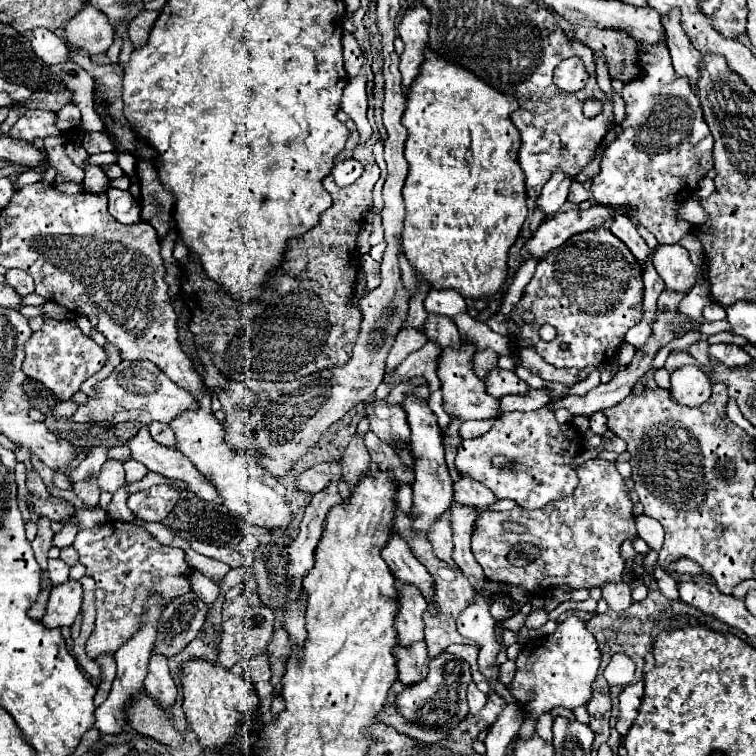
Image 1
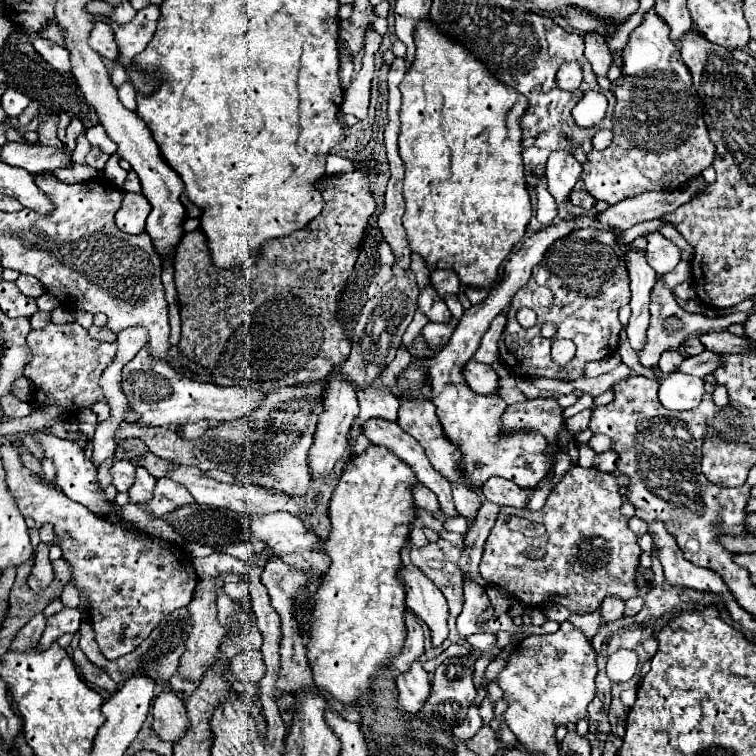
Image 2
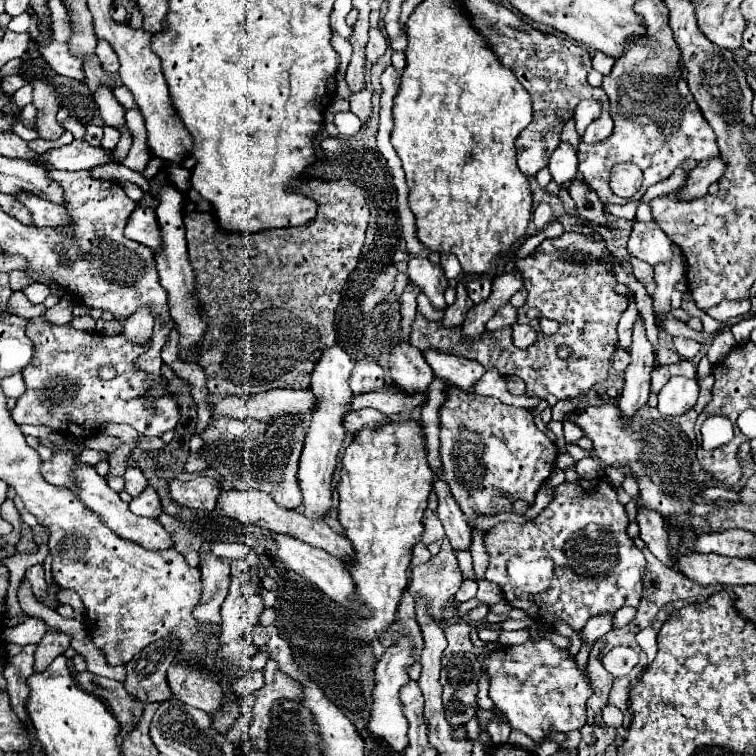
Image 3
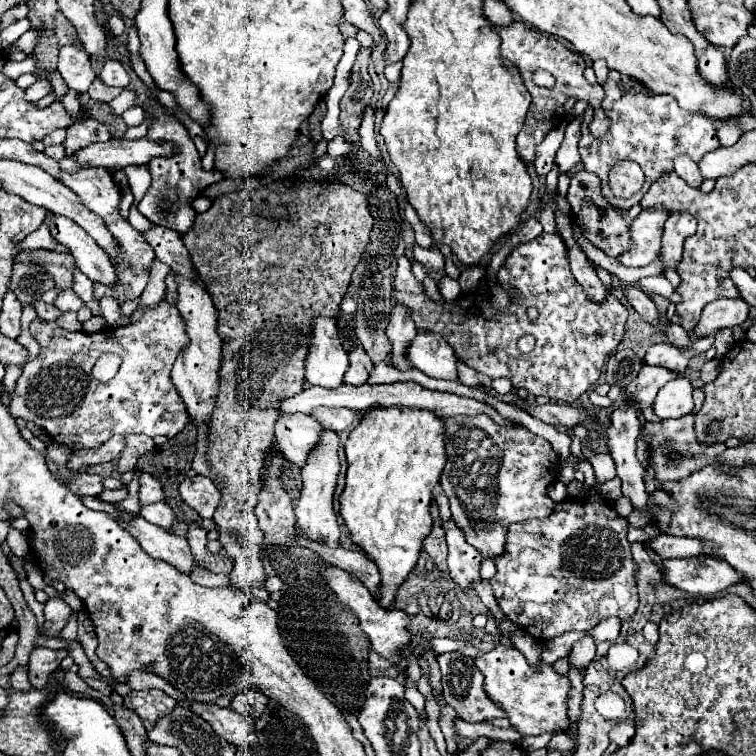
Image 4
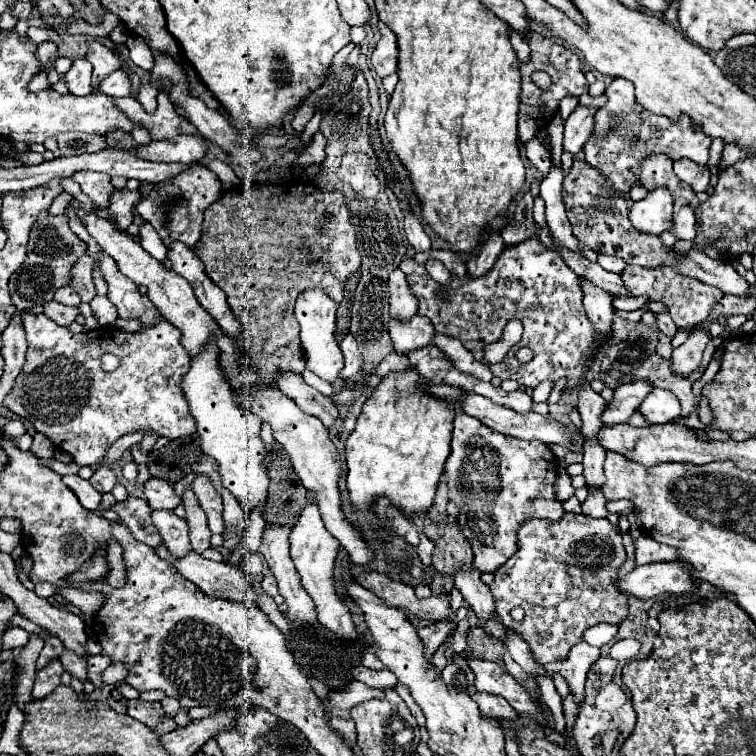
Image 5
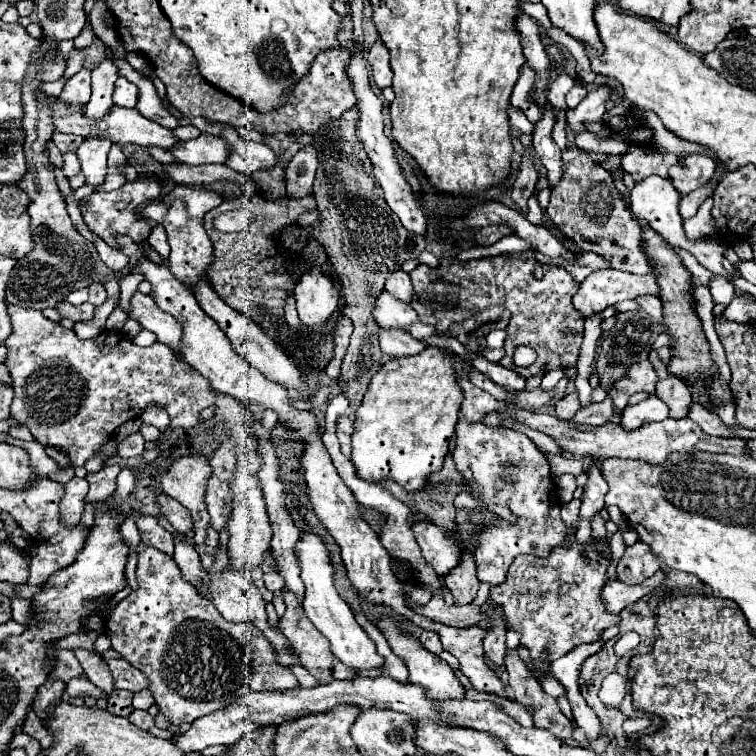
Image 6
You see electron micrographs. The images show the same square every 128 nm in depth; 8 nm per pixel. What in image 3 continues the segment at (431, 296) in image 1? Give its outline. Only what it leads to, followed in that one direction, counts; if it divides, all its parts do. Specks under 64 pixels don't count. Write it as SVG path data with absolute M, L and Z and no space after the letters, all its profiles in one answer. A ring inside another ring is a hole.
M442 254L440 266L444 268L444 274L446 274L446 278L448 278L448 280L454 280L454 278L462 272L458 258L456 258L456 256L452 256L452 254Z

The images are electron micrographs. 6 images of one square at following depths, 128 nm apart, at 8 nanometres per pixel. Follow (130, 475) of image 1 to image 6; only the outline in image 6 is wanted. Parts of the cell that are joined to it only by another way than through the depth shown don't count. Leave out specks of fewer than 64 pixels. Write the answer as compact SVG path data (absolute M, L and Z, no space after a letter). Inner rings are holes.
M174 532L174 560L180 566L184 578L188 582L192 582L200 590L200 594L204 596L206 592L198 582L200 578L204 578L204 568L200 564L200 556L198 556L194 544L180 532Z

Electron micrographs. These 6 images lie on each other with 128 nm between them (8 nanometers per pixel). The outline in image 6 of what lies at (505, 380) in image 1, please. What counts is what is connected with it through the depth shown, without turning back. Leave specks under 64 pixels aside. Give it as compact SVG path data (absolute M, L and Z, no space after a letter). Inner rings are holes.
M382 292L374 304L374 318L382 328L396 328L404 330L418 322L416 312L410 304L402 304L400 300L392 298L388 292Z

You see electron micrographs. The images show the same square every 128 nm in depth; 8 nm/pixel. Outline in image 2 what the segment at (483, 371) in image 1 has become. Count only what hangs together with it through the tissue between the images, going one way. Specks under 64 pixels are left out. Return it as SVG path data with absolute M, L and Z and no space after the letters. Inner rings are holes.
M498 314L498 316L492 320L488 332L484 334L484 338L482 338L482 342L480 342L480 348L478 348L476 354L474 354L474 358L476 358L478 362L492 364L492 362L498 358L498 340L500 340L500 334L502 334L502 314Z

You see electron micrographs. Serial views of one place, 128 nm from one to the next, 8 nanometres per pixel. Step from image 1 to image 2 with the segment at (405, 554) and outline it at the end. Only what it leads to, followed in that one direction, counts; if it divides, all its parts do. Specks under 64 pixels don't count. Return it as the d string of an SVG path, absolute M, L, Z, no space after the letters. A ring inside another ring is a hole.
M402 564L396 572L398 580L402 580L406 588L406 606L412 610L420 620L424 620L432 632L432 644L440 646L448 636L448 604L444 594L426 580L424 572L414 564Z

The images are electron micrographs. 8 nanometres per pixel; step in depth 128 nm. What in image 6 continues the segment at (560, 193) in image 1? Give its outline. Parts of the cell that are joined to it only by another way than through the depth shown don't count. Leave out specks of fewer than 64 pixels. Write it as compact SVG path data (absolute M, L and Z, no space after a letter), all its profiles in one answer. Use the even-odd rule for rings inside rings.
M606 88L592 90L574 110L566 110L566 120L568 120L572 134L582 134L588 130L584 128L584 124L594 124L596 120L602 120L608 98L610 94Z

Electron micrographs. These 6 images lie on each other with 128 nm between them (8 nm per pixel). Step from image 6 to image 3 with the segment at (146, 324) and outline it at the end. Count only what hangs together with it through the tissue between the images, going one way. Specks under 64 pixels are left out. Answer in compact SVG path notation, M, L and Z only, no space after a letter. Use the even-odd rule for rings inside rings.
M18 192L14 196L20 200L28 210L36 226L62 226L70 224L68 214L62 204L52 204L50 200L44 200L40 196L28 196L28 192Z

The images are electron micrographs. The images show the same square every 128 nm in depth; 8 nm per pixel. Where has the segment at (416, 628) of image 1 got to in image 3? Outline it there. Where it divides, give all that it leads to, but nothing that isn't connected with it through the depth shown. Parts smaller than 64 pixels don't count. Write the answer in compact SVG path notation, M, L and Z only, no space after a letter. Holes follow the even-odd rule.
M400 634L398 640L386 650L386 654L382 656L382 660L378 662L376 666L376 688L374 688L374 704L372 704L372 718L370 718L370 732L388 742L392 746L392 750L396 752L402 752L406 746L408 746L408 736L406 736L406 730L408 730L408 722L404 720L404 714L402 714L402 708L400 708L400 698L398 698L398 692L400 688L410 680L408 678L408 668L416 662L416 656L414 656L414 644L412 644L412 636L410 634Z

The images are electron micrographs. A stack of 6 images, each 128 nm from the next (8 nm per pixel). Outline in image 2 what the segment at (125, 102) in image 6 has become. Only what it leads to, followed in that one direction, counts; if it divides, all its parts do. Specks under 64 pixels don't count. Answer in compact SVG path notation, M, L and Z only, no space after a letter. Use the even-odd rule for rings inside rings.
M100 20L92 22L88 44L90 44L92 50L96 50L98 54L102 54L108 60L114 60L118 56L118 46L114 42L114 32L106 22L100 22Z

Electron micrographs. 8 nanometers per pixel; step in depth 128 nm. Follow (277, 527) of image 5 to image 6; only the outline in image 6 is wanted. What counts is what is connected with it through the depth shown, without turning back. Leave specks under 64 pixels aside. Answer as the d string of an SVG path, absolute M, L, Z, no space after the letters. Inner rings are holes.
M288 588L282 590L282 598L286 602L286 614L280 618L282 634L290 640L294 652L300 656L300 664L306 666L320 684L328 684L332 678L330 668L334 660L328 640L324 640L318 628L308 620L302 602L296 600Z

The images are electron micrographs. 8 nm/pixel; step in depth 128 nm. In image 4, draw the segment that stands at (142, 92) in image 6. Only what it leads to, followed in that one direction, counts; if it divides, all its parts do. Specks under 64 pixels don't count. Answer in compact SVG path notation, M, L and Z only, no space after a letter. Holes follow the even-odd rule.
M146 116L146 122L143 122L140 126L128 127L121 139L133 140L143 138L146 136L146 130L148 130L148 116Z

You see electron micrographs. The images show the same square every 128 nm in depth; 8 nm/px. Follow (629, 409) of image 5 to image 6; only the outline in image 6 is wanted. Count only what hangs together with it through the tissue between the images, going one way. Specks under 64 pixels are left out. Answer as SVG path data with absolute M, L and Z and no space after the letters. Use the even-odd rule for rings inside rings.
M604 400L598 404L590 404L586 408L580 408L578 414L574 416L576 424L590 424L590 426L600 426L610 422L614 416L622 416L622 412L616 412L616 408L612 408L612 400Z

